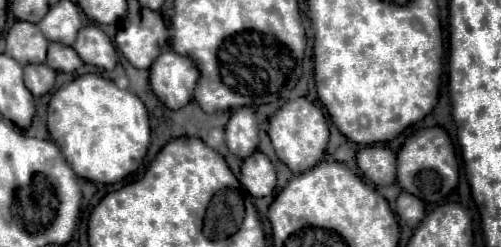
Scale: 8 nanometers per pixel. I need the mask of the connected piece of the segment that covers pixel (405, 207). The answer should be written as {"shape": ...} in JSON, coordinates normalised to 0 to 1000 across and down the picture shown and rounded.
{"shape":[[[802,777],[790,810],[790,866],[818,923],[830,923],[838,907],[838,891],[846,883],[846,818],[834,810],[834,794],[818,794],[814,777]]]}

